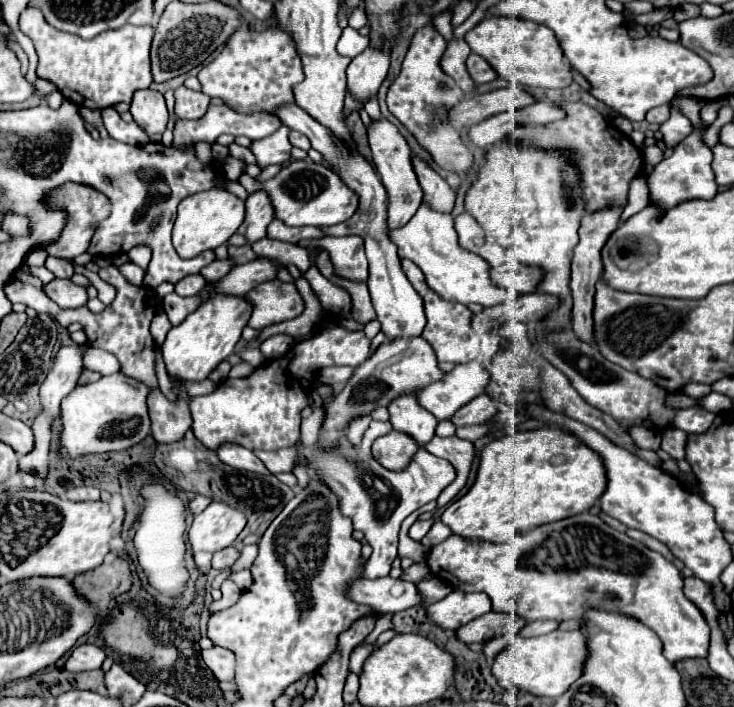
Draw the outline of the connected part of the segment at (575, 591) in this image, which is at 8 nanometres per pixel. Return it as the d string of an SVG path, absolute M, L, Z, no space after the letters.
M588 512L570 516L566 520L550 522L546 526L538 526L522 536L512 538L506 544L488 544L488 542L468 542L456 534L452 534L442 544L434 546L428 554L428 566L434 576L446 580L452 590L460 592L484 592L492 600L494 612L510 612L520 616L526 622L534 620L572 620L586 612L590 606L600 606L610 610L610 602L606 604L606 596L610 590L618 596L618 610L638 618L648 628L652 628L662 644L664 656L676 664L686 658L706 658L708 642L710 642L710 626L702 616L702 610L692 604L682 592L682 574L680 570L668 562L662 554L646 548L644 544L628 538L626 534L610 528L598 516Z

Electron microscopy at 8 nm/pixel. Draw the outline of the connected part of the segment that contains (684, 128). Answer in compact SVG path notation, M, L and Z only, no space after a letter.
M672 108L672 114L670 118L660 126L660 132L662 132L662 142L668 146L668 148L674 148L678 142L682 142L688 134L690 134L690 128L688 128L688 118L678 112L676 108Z

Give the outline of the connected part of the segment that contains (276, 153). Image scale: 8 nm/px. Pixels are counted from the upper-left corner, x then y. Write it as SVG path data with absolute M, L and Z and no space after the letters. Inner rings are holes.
M282 124L274 134L270 134L268 138L262 138L262 140L254 140L250 144L250 150L252 154L256 156L256 162L258 166L264 170L266 166L270 164L282 164L282 162L288 162L290 160L290 150L292 150L292 144L288 140L288 134L290 134L290 128L286 124Z

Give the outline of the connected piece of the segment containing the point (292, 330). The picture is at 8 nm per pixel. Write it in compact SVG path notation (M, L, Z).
M303 276L295 281L296 287L305 303L303 313L295 319L262 328L258 338L256 338L258 342L266 340L266 338L270 338L270 336L275 334L287 334L293 338L305 336L317 327L322 306L311 289L309 282Z

